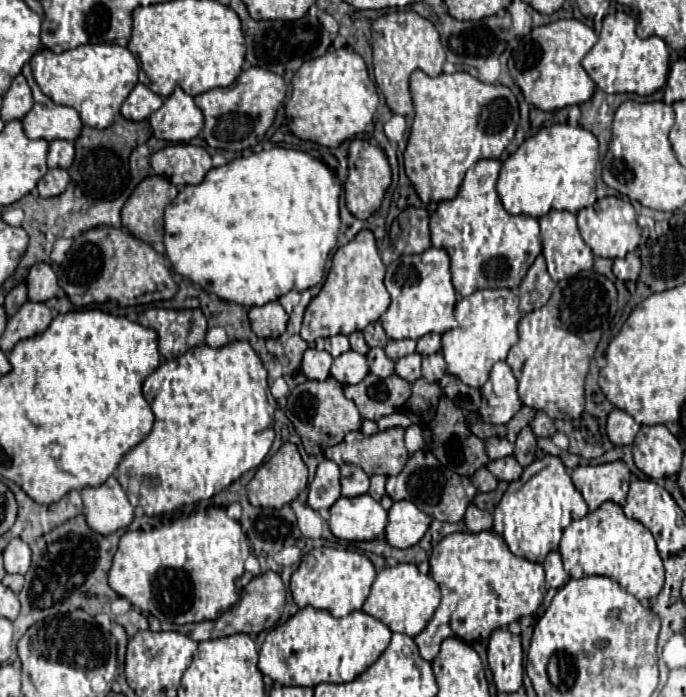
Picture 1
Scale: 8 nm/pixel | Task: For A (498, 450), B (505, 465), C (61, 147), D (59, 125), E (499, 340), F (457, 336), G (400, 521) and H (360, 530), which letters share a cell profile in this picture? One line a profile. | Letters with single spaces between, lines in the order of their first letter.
A
B
C
D
E F
G
H

